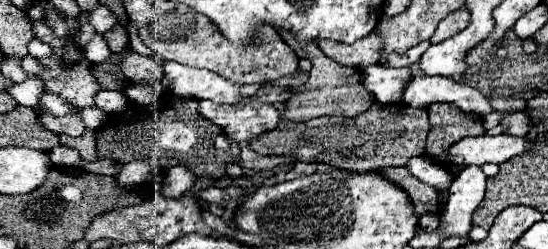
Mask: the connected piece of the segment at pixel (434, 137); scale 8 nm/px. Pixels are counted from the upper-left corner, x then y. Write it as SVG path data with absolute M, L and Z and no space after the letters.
M438 102L428 106L430 116L430 132L426 138L426 156L430 156L438 164L446 164L446 150L466 138L466 136L480 136L484 134L482 118L476 114L466 114L454 104Z

